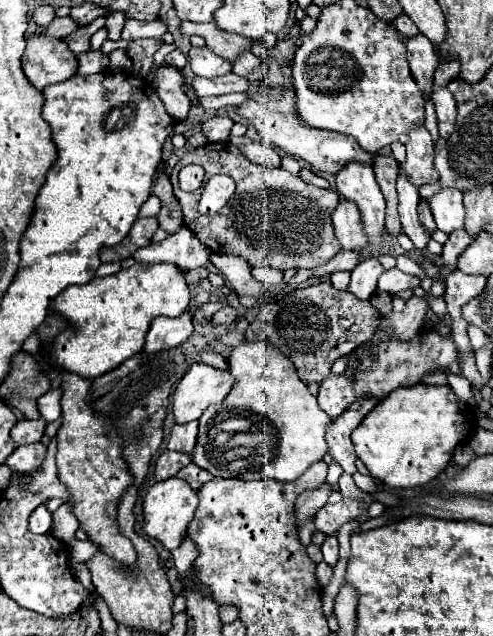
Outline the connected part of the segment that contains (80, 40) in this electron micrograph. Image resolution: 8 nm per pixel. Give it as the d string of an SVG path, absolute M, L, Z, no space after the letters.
M105 16L99 17L89 25L82 27L75 31L75 33L71 33L71 35L64 38L65 42L75 55L89 51L90 38L94 33L105 26L106 19Z

